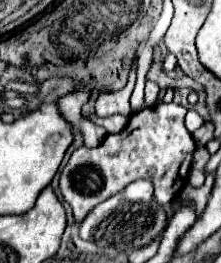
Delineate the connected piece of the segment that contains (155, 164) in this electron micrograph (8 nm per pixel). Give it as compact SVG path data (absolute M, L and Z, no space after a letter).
M162 103L142 109L130 115L130 123L114 135L108 135L98 147L80 147L72 153L70 161L60 175L60 193L74 211L76 223L82 223L86 215L104 199L110 199L122 191L128 183L144 177L154 185L154 201L166 207L176 199L184 187L192 153L196 149L190 131L184 127L186 109L176 103Z

